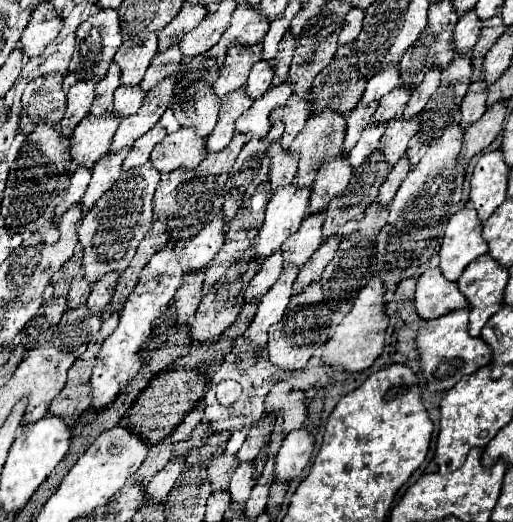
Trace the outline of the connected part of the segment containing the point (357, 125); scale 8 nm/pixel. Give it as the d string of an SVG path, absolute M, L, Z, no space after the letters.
M372 102L372 104L368 104L368 106L358 104L358 106L348 114L348 130L346 130L346 140L344 140L344 148L342 148L344 154L350 152L350 150L356 146L362 130L372 122L372 116L374 116L376 108L378 108L378 102Z

